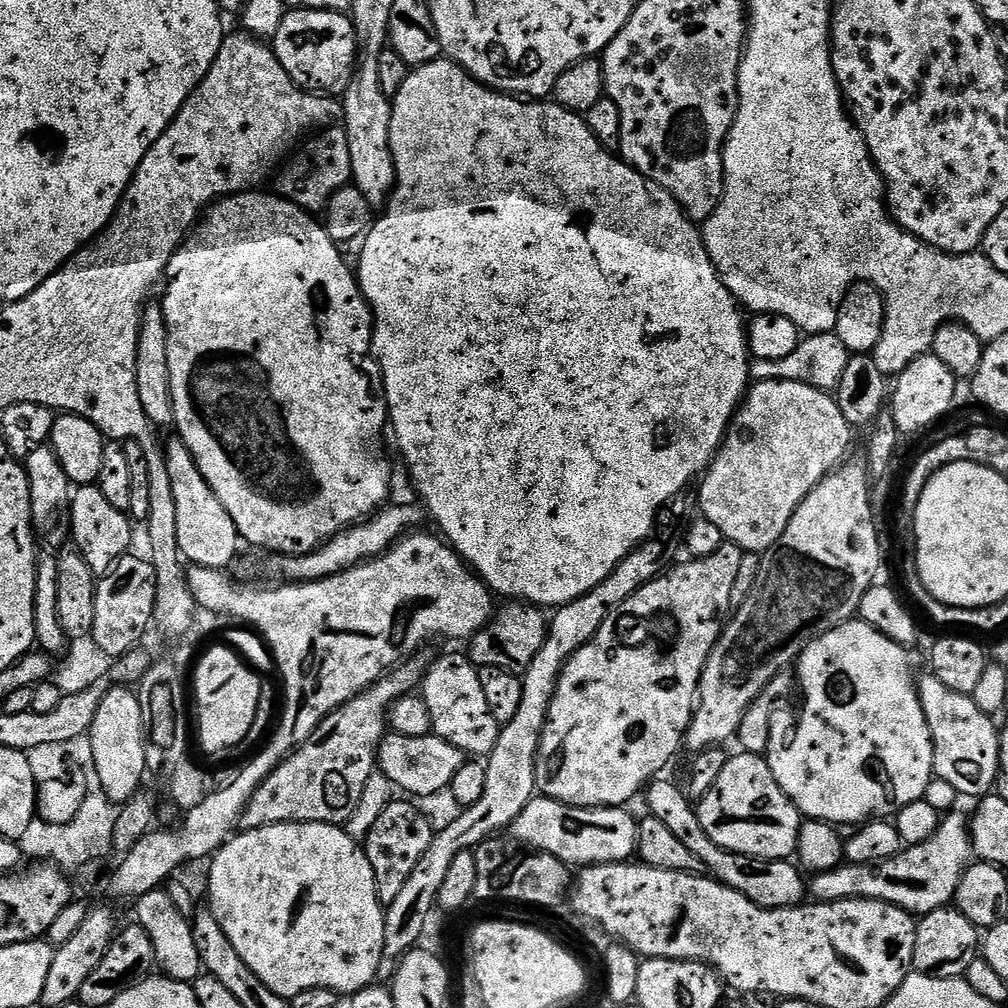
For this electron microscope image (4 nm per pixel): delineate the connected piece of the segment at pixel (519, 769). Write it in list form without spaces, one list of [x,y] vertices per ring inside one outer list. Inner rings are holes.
[[[677,498],[663,509],[658,520],[654,535],[633,550],[613,572],[606,577],[594,590],[582,594],[582,598],[574,598],[574,602],[563,604],[551,613],[548,620],[548,633],[542,642],[542,650],[534,654],[534,662],[522,673],[522,703],[518,706],[518,714],[510,718],[510,722],[502,725],[498,734],[498,746],[486,758],[486,790],[482,798],[474,802],[474,806],[463,809],[457,820],[452,820],[444,829],[437,831],[430,842],[430,850],[422,854],[422,862],[414,866],[414,874],[402,886],[398,898],[387,905],[384,914],[384,945],[382,946],[382,962],[378,966],[378,977],[381,981],[390,982],[396,977],[396,971],[402,957],[417,947],[419,935],[427,925],[427,915],[437,907],[436,895],[442,890],[442,881],[450,870],[450,862],[454,862],[454,854],[462,854],[475,849],[485,840],[495,837],[503,830],[511,829],[512,823],[526,810],[526,806],[537,795],[536,786],[536,755],[542,738],[542,730],[546,726],[546,718],[550,710],[550,702],[554,698],[554,690],[558,686],[558,678],[566,666],[566,662],[582,646],[586,646],[598,634],[602,622],[610,618],[626,598],[630,598],[642,586],[656,580],[672,567],[677,559],[676,551],[682,548],[682,529],[689,523],[694,512],[694,504],[685,498]]]

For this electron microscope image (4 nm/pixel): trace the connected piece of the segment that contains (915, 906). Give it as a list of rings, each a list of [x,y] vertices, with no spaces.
[[[960,812],[943,817],[938,830],[926,842],[905,847],[894,858],[880,864],[850,864],[815,873],[810,892],[817,901],[881,900],[913,914],[933,912],[955,901],[958,882],[973,859],[970,820]]]

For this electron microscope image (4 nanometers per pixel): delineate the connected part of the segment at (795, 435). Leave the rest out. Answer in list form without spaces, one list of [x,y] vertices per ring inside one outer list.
[[[755,381],[749,387],[744,399],[740,401],[740,406],[736,410],[736,416],[732,420],[732,425],[728,428],[727,436],[724,437],[724,445],[717,450],[716,457],[708,466],[708,471],[703,473],[702,479],[699,481],[699,484],[701,484],[698,508],[699,511],[700,508],[704,511],[701,512],[703,519],[714,522],[714,526],[718,526],[718,530],[722,530],[727,543],[737,544],[745,552],[757,554],[767,552],[768,549],[774,546],[774,542],[778,542],[778,538],[782,538],[790,518],[794,518],[794,510],[798,510],[798,506],[806,498],[806,494],[810,494],[810,490],[814,490],[814,486],[818,486],[818,482],[822,482],[822,478],[826,478],[832,471],[845,463],[846,457],[849,455],[849,453],[847,454],[848,447],[852,444],[852,435],[854,435],[854,429],[851,424],[846,422],[846,418],[842,418],[842,410],[838,410],[835,395],[815,388],[812,384],[804,384],[801,381]]]

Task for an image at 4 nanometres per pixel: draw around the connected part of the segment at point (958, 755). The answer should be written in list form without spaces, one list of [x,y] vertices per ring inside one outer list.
[[[931,674],[921,675],[916,685],[922,714],[930,726],[930,738],[934,750],[932,771],[935,779],[949,784],[964,796],[983,798],[996,787],[996,775],[1000,773],[1000,728],[993,717],[975,705],[971,696],[950,690]]]

